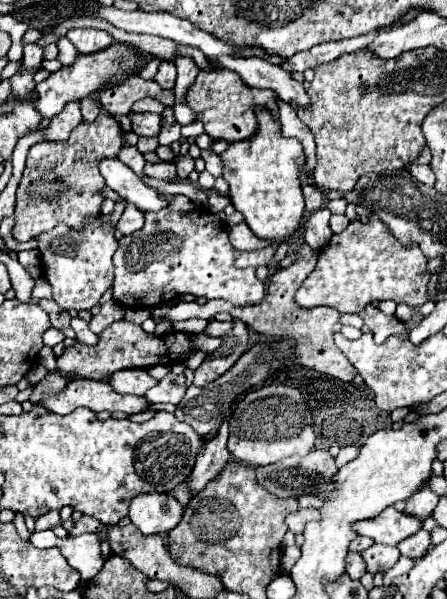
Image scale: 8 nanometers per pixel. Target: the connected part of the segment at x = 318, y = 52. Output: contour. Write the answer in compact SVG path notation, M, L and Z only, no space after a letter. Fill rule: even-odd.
M376 31L368 33L368 35L362 35L362 37L350 37L350 39L344 39L344 41L330 41L330 43L324 43L324 45L318 45L318 47L312 47L304 53L298 53L294 57L290 57L288 61L282 63L282 69L288 71L288 73L304 73L306 67L318 67L318 65L324 65L324 63L330 63L334 61L338 55L344 55L344 53L352 53L352 51L358 51L358 49L364 49L366 45L370 45L374 39L376 39Z

